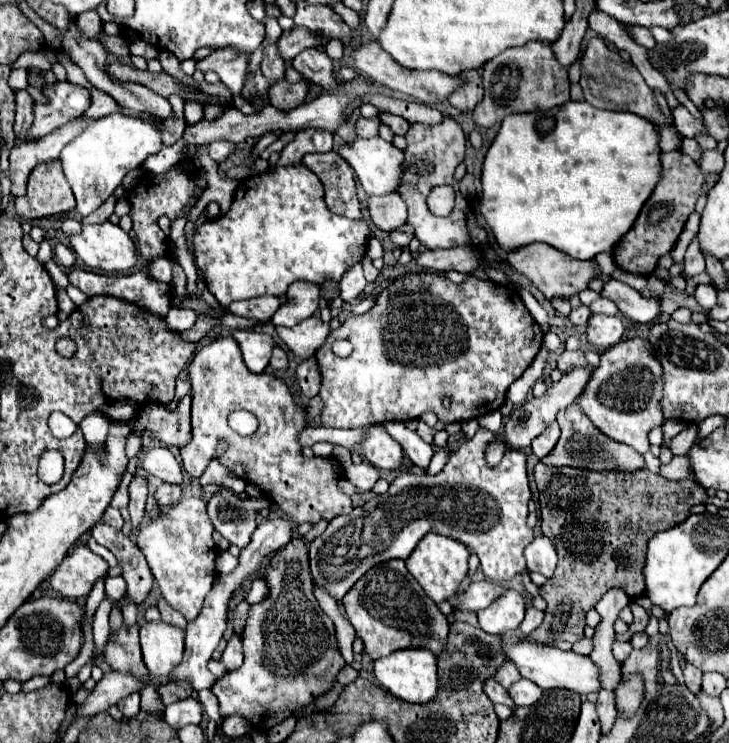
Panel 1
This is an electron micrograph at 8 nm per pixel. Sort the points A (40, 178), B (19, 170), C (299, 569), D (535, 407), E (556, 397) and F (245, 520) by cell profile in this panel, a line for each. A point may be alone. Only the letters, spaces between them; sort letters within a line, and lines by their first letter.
A
B
C
D E
F

